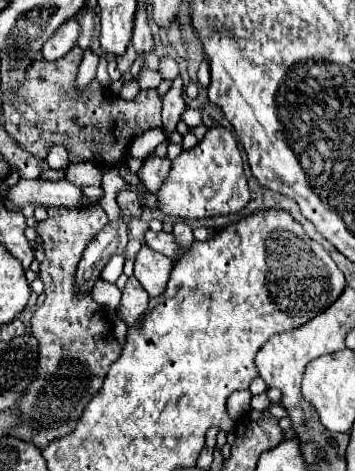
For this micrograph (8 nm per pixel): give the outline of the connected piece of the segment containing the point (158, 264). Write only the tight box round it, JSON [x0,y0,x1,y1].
[134,245,174,297]

